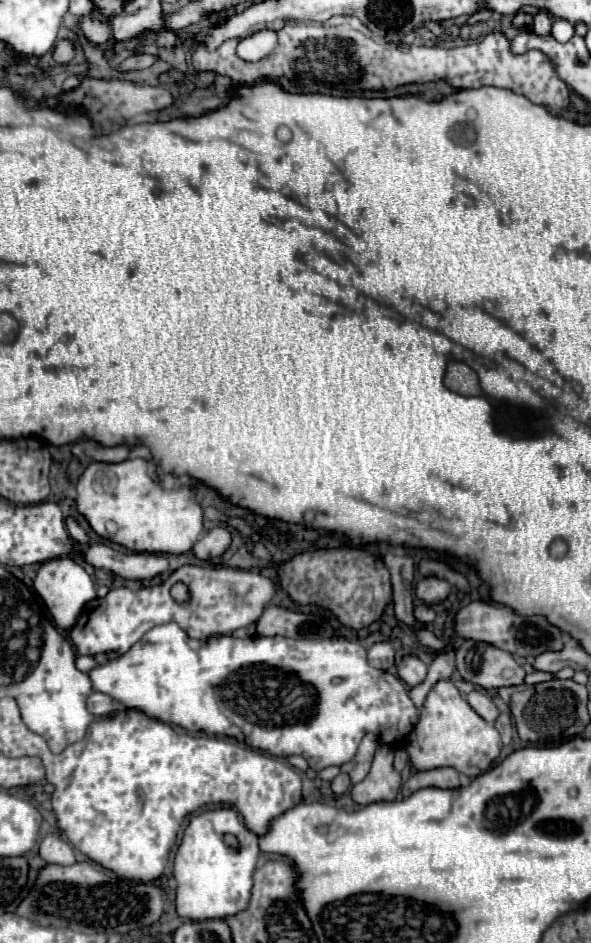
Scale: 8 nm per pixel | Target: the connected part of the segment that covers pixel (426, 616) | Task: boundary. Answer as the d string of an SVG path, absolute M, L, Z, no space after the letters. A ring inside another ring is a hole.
M422 603L422 605L418 605L418 607L414 609L414 617L416 617L416 621L420 621L420 623L430 623L430 621L434 621L434 609Z

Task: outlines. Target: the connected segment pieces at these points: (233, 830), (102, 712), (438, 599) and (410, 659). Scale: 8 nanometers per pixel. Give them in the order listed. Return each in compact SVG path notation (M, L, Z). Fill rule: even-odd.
M214 809L192 817L174 857L178 915L192 921L224 921L244 911L250 901L258 855L258 837L244 827L234 809ZM228 835L234 839L226 839Z
M92 693L88 697L88 711L96 717L106 717L114 711L114 699L104 693Z
M426 577L426 579L416 583L418 599L428 603L428 605L442 603L448 597L450 591L452 591L452 585L448 581L444 581L444 579L438 579L438 577Z
M406 655L398 665L398 677L414 687L426 679L426 663L420 661L416 655Z

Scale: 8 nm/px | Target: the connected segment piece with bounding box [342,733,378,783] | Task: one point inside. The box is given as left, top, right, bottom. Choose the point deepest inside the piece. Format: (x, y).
(357, 768)

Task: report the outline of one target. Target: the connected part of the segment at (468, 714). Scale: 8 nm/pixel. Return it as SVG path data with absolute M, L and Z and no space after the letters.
M438 681L426 697L420 721L412 733L414 743L424 753L408 753L418 771L454 767L458 773L476 777L492 765L500 753L500 733L494 725L486 723L458 693L452 681Z

